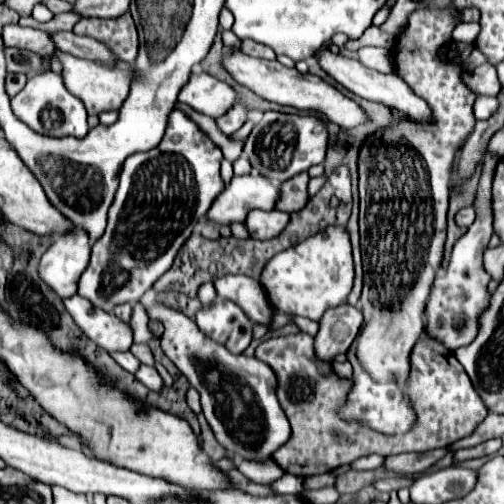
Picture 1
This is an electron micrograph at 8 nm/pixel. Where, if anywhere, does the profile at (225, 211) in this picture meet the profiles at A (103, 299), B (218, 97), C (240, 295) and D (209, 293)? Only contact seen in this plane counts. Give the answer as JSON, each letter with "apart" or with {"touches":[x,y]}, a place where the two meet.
{"A":{"touches":[215,198]},"B":"apart","C":"apart","D":"apart"}

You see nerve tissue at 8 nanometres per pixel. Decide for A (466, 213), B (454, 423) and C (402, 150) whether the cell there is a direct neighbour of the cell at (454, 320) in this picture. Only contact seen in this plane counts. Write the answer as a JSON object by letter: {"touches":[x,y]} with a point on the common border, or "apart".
{"A":{"touches":[474,217]},"B":{"touches":[439,342]},"C":{"touches":[426,303]}}

